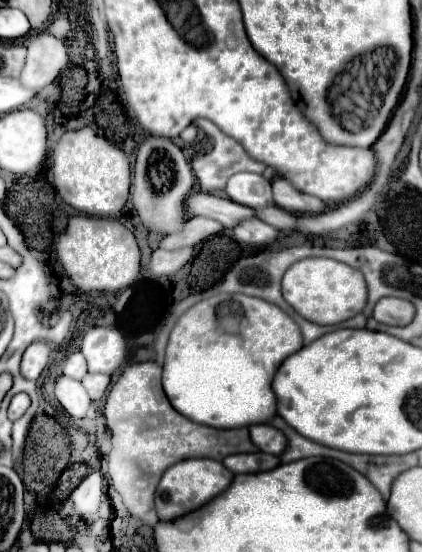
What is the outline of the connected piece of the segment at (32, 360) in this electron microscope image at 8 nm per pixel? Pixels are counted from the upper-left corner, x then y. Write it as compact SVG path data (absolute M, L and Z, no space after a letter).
M32 343L32 345L28 345L28 349L22 355L20 375L24 379L36 381L40 377L40 373L44 371L44 367L48 365L50 353L52 353L52 347L46 345L46 343Z

